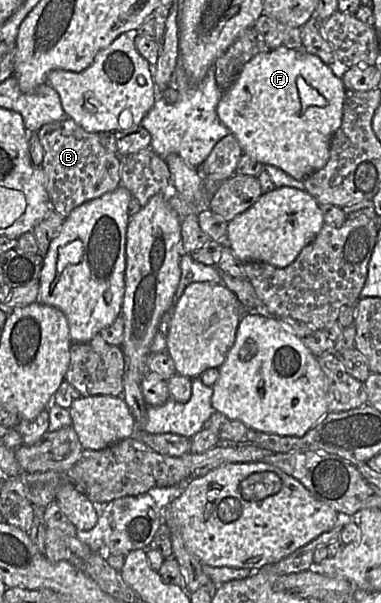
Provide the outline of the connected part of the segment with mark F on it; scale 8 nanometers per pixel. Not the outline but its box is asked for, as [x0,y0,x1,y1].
[217,47,346,181]

